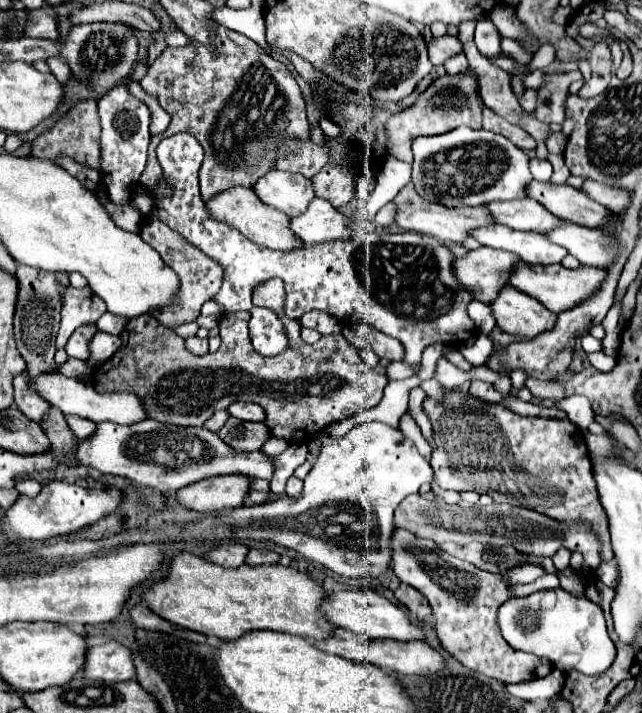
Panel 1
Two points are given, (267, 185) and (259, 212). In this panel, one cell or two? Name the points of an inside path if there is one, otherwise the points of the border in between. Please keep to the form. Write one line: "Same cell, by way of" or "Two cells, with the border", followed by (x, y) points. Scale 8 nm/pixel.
Two cells, with the border (252, 188), (254, 194), (263, 203), (282, 211), (290, 218)

